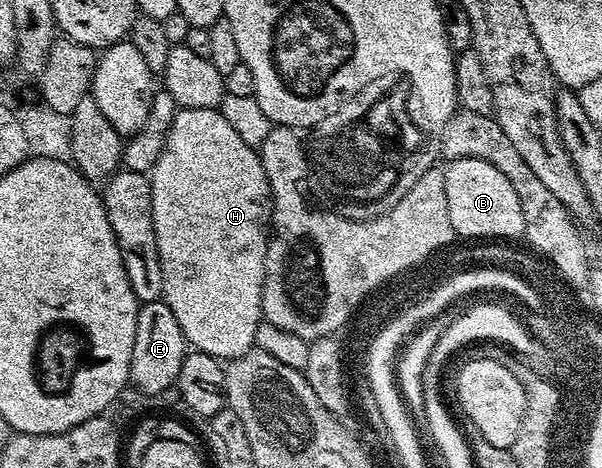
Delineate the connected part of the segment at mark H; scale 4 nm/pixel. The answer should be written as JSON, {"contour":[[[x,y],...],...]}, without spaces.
{"contour":[[[178,109],[175,120],[167,132],[167,140],[159,160],[155,163],[149,178],[151,184],[151,212],[155,224],[155,244],[159,248],[159,268],[163,268],[163,292],[161,298],[175,312],[175,320],[179,320],[179,328],[183,328],[186,343],[193,350],[201,350],[204,354],[218,360],[232,360],[243,356],[254,349],[257,325],[262,322],[261,293],[265,283],[265,257],[271,237],[271,195],[269,193],[269,177],[265,165],[261,163],[261,155],[254,147],[248,146],[239,138],[238,132],[224,119],[220,109],[187,110]]]}

